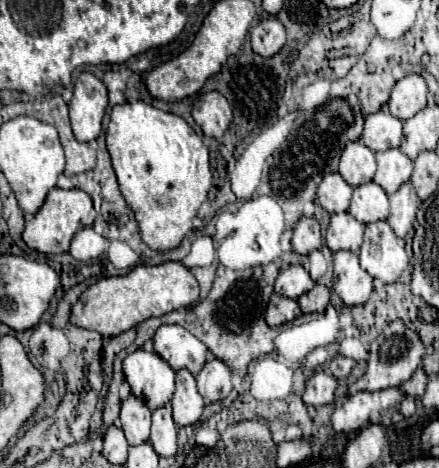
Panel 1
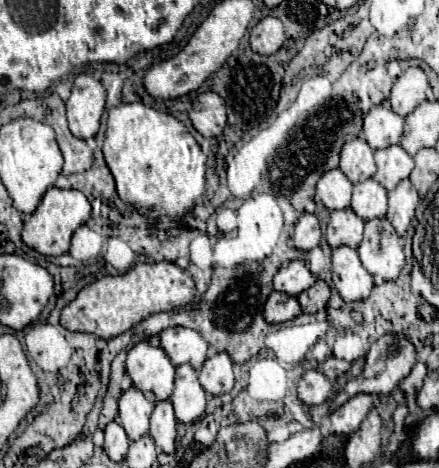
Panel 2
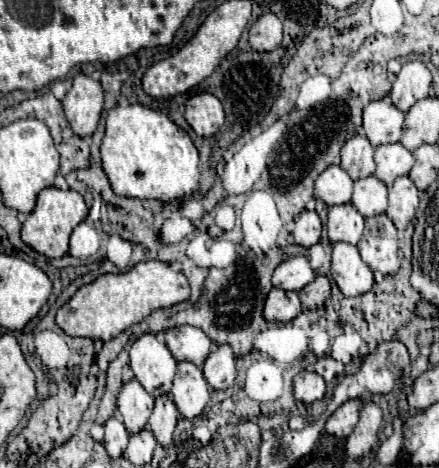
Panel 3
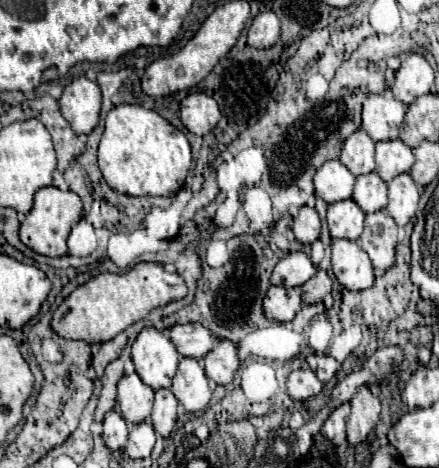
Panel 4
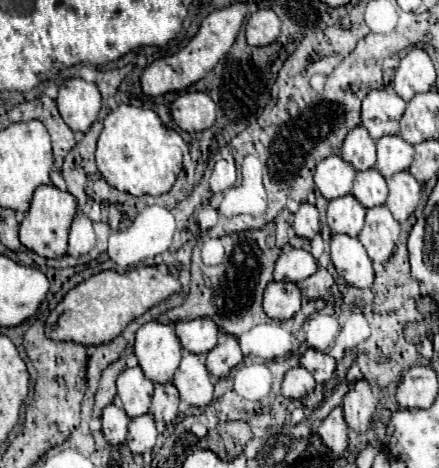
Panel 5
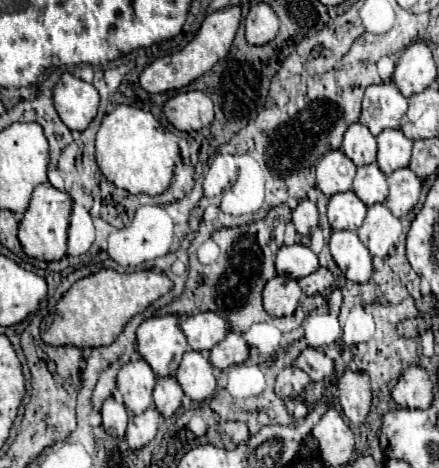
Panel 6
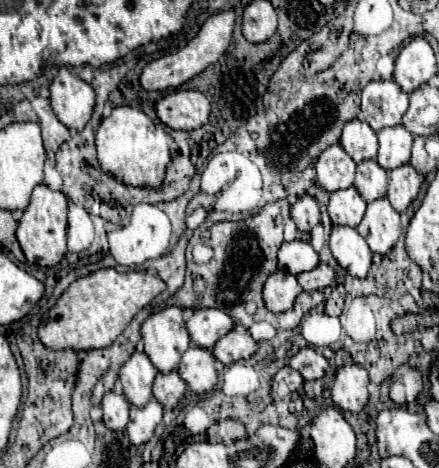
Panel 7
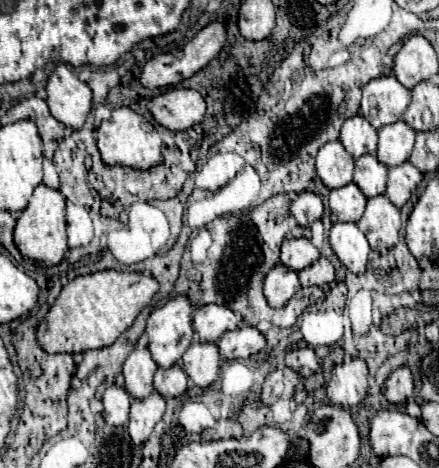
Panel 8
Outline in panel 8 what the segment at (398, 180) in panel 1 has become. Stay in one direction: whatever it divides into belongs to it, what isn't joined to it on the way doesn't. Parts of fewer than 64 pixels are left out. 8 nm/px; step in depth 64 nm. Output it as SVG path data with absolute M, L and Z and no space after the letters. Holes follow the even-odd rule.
M404 120L388 124L378 130L378 160L386 166L398 166L408 160L414 146L416 130Z

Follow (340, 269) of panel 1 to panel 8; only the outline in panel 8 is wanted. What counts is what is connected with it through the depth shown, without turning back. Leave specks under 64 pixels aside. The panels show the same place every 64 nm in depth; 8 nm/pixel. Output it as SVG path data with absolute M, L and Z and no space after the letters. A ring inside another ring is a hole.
M334 222L330 228L330 244L350 272L360 274L366 270L370 246L354 222Z

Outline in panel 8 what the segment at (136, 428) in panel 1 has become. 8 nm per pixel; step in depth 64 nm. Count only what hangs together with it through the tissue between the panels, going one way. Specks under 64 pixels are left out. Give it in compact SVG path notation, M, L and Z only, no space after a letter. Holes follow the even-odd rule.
M136 346L132 354L124 362L124 378L126 378L126 390L134 398L146 398L154 386L152 378L156 372L156 362L152 360L152 354L148 352L146 346Z

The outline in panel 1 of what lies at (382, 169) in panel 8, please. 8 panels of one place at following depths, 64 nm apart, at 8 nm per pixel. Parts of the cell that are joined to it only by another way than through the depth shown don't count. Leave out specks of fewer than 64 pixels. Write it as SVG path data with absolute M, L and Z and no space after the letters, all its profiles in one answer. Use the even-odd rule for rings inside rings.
M366 182L354 188L352 204L348 212L364 224L386 220L388 218L388 196L376 182Z

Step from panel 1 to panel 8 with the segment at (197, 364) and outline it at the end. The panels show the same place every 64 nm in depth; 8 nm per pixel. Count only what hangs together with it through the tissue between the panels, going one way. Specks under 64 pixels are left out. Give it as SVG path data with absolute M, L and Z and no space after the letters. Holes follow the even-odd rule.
M204 304L194 312L192 318L194 330L204 342L216 342L224 332L236 330L240 322L242 318L222 304Z

